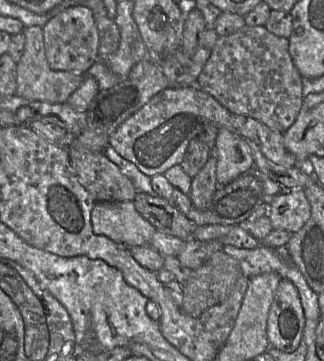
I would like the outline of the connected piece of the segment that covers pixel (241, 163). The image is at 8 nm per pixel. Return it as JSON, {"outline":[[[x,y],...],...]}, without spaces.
{"outline":[[[219,129],[212,156],[215,156],[217,162],[216,177],[219,187],[232,182],[254,167],[253,155],[246,139],[227,129]]]}

